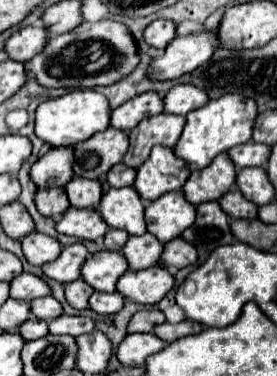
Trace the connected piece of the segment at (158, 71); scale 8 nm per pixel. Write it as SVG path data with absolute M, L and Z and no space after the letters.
M215 32L173 38L167 44L165 52L153 58L151 72L147 70L147 76L155 82L163 82L163 80L175 80L183 74L189 74L213 56L215 46L217 46Z

